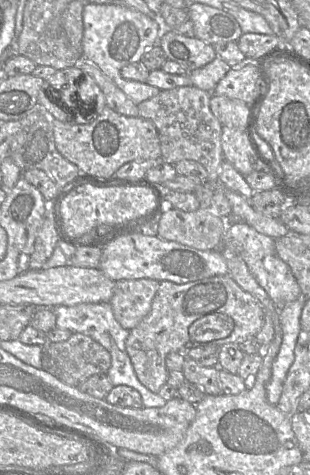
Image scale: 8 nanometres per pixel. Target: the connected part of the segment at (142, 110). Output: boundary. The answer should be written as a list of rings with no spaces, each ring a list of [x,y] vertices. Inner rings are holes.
[[[193,85],[161,90],[157,95],[138,104],[139,116],[155,125],[164,163],[175,164],[181,160],[194,160],[205,167],[208,177],[196,187],[194,194],[200,208],[211,209],[214,192],[220,188],[219,167],[224,159],[221,146],[222,125],[210,109],[212,92]]]

